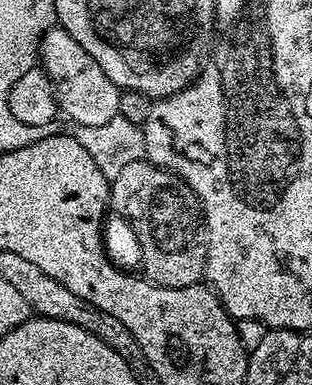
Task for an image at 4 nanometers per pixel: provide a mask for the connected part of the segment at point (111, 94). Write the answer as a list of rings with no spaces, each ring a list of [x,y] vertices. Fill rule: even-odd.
[[[51,28],[44,35],[40,43],[40,64],[53,83],[53,93],[60,109],[75,125],[103,125],[123,113],[122,90],[105,76],[97,61],[63,28]]]

